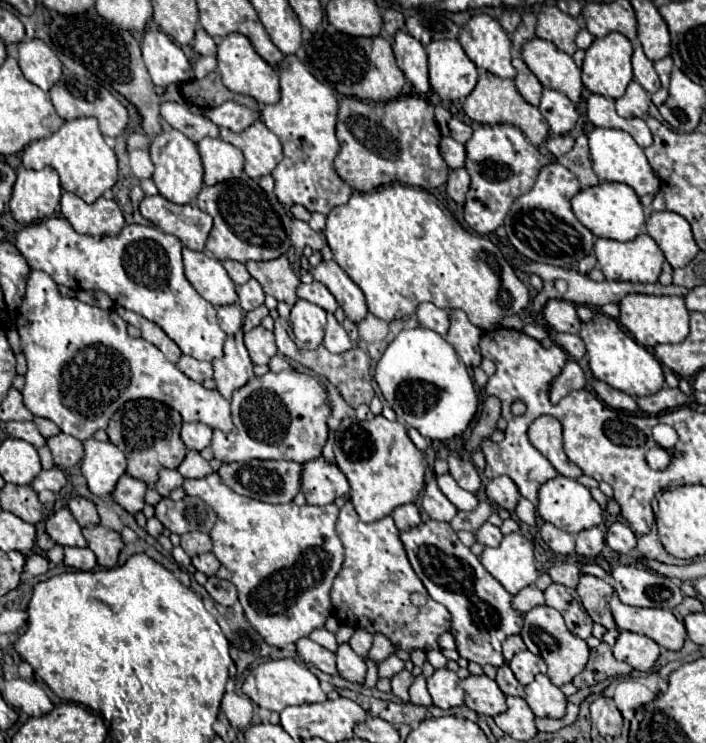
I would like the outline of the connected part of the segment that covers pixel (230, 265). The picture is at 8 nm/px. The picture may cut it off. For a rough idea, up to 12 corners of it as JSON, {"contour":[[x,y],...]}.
{"contour":[[224,260],[228,276],[234,284],[244,284],[250,274],[244,264],[236,260]]}

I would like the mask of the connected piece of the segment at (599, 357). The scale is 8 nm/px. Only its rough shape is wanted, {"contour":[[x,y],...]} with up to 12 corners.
{"contour":[[614,318],[578,336],[594,378],[636,398],[664,386],[662,364]]}

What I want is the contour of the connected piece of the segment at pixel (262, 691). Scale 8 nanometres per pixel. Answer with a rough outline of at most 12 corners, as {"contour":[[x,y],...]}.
{"contour":[[294,658],[268,660],[242,692],[260,708],[326,700],[318,678]]}

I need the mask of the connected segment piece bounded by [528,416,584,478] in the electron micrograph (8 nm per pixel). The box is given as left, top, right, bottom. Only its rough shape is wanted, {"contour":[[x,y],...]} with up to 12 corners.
{"contour":[[540,416],[528,428],[530,444],[550,460],[558,474],[584,472],[562,448],[562,426]]}

